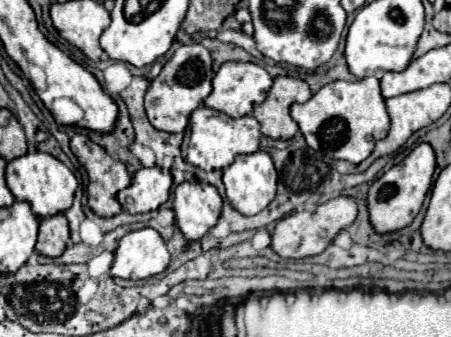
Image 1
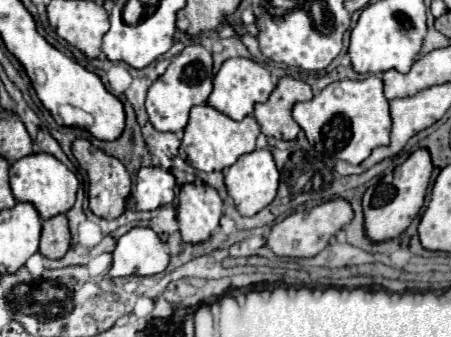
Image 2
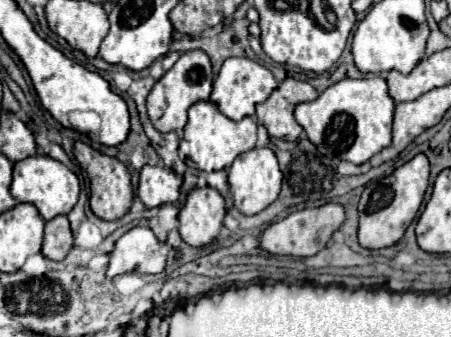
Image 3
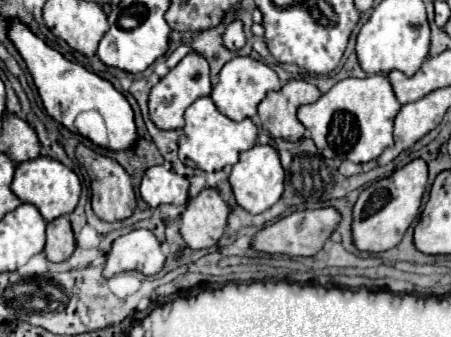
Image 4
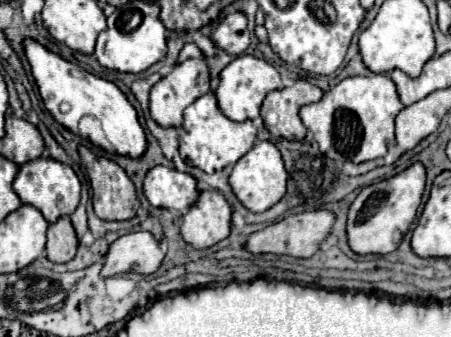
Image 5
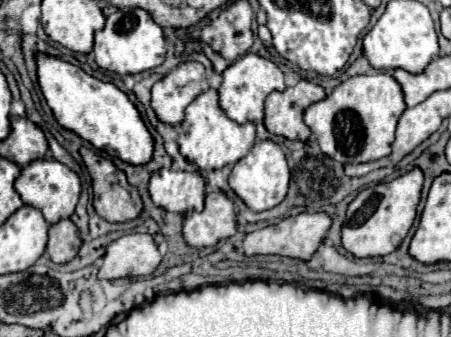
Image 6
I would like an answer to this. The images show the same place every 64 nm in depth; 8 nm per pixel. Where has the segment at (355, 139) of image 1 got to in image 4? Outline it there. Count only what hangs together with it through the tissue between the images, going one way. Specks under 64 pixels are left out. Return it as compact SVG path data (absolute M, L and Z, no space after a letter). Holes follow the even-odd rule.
M372 74L366 78L346 78L334 84L316 102L298 108L300 124L310 132L316 148L326 158L350 160L356 164L376 160L392 140L392 124L400 110L400 102L386 76Z

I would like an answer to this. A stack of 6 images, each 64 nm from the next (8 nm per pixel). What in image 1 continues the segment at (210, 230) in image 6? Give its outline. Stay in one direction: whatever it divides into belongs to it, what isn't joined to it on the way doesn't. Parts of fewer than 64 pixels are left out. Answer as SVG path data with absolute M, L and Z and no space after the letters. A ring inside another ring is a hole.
M182 182L174 188L172 210L184 238L200 240L218 222L222 198L208 182Z

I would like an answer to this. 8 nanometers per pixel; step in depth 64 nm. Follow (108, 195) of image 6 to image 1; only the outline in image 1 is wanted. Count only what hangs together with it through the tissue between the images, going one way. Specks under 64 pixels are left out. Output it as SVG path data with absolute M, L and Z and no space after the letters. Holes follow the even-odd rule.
M76 134L70 140L70 150L74 152L78 162L88 172L90 182L88 182L86 192L88 192L88 206L92 208L92 212L96 212L98 216L116 216L120 212L120 202L116 200L116 194L130 184L130 176L128 176L126 166L120 160L112 158L102 146L94 144L86 134Z

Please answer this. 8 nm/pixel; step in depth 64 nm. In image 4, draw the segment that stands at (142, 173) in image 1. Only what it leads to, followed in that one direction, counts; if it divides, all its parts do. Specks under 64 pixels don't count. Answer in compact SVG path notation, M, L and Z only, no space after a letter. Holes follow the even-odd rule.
M152 166L142 176L140 196L152 208L160 204L184 206L188 202L188 188L190 188L188 178L164 166Z

